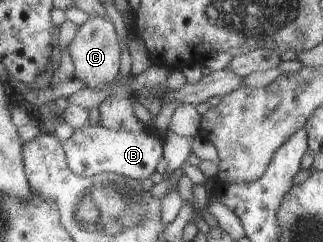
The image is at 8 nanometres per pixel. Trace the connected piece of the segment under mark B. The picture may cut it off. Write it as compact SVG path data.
M87 126L76 130L64 141L63 147L69 166L82 177L92 177L102 172L114 172L132 179L149 178L157 164L164 158L164 139L161 133L150 131L126 133L103 126Z

